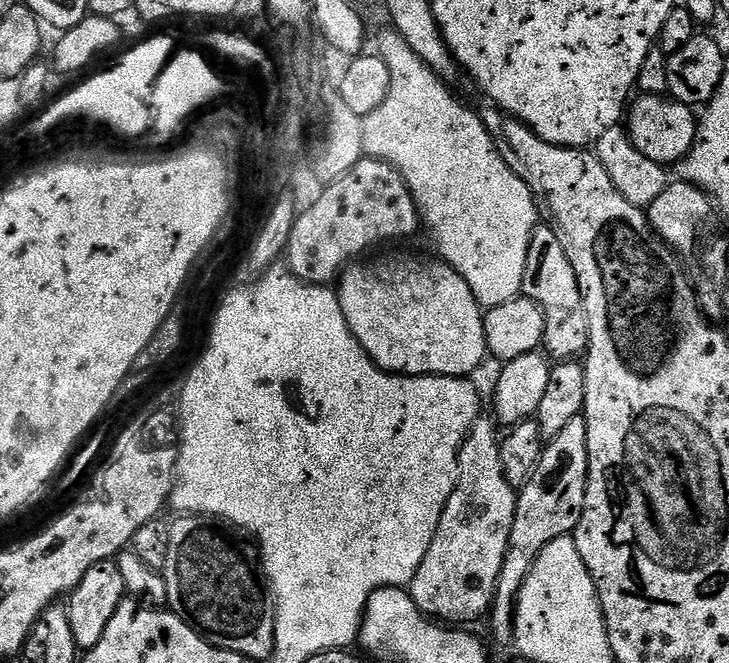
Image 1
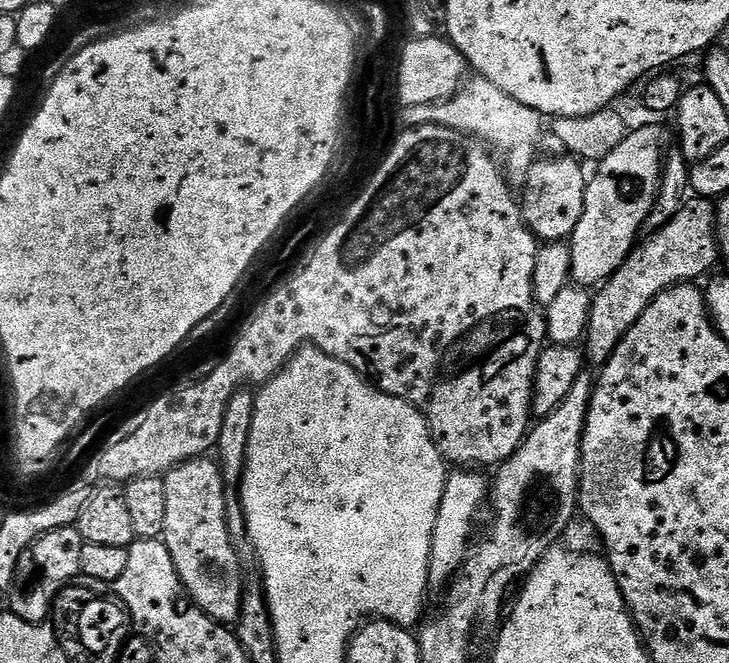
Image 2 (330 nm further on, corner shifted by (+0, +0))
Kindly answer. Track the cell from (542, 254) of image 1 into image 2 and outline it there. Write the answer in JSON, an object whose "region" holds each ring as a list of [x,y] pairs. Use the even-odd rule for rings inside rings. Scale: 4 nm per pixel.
{"region":[[[571,154],[559,155],[549,160],[537,159],[522,189],[520,211],[524,213],[526,226],[540,242],[567,241],[578,226],[578,218],[582,218],[582,206],[586,202],[589,177],[586,172],[584,176],[585,165]]]}

